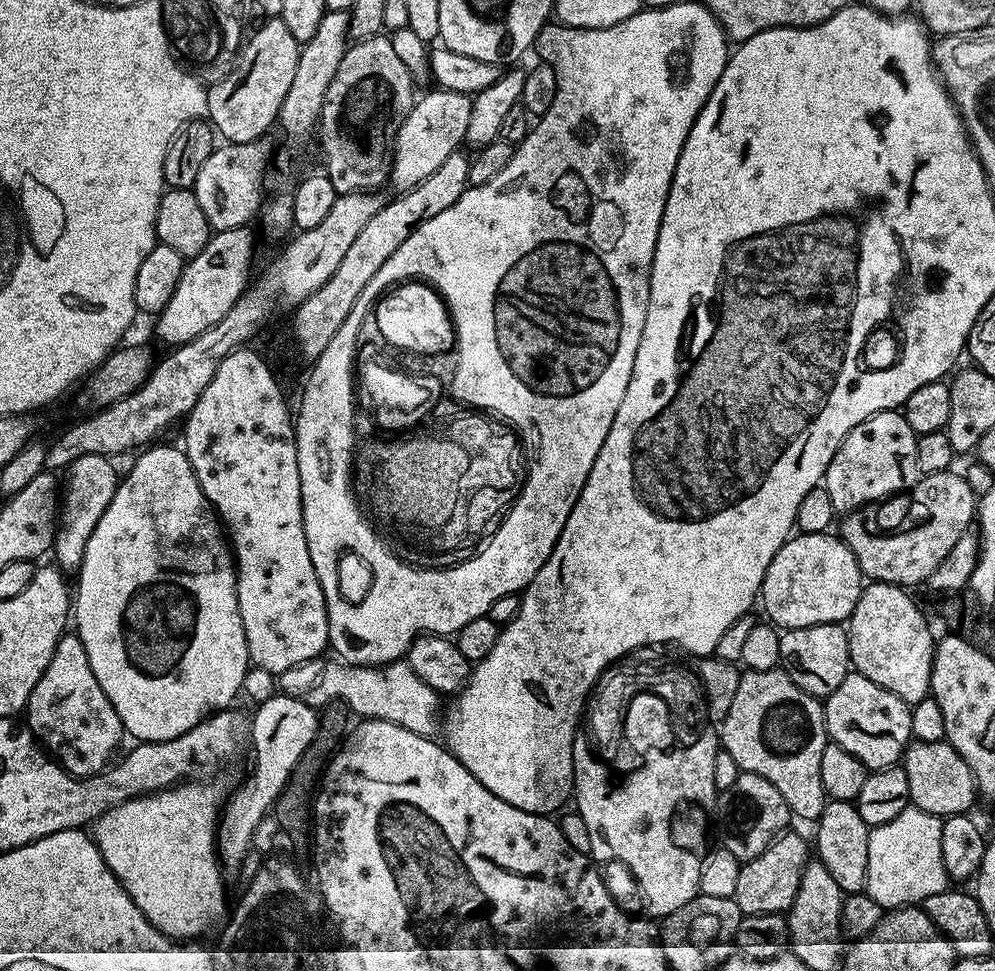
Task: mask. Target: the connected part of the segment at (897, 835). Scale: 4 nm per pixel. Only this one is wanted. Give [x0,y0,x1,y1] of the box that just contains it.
[865,805,950,910]

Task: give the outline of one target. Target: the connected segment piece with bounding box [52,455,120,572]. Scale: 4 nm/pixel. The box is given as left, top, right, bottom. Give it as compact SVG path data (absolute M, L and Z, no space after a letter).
M87 455L76 459L67 468L65 476L68 490L65 498L64 495L62 498L52 552L56 554L57 565L70 572L70 569L77 569L84 560L85 544L97 526L98 519L113 500L120 478L111 469L108 457L102 455Z

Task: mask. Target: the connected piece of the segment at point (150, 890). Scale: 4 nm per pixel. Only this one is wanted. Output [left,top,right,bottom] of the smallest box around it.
[94,782,225,942]

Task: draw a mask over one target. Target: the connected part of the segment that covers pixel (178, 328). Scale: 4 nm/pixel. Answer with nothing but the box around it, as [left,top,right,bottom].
[155,227,256,346]

